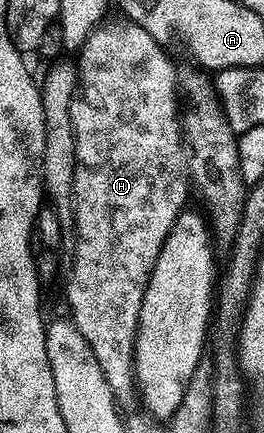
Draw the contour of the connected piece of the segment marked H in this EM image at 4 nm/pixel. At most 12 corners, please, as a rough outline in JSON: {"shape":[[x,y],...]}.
{"shape":[[78,50],[70,320],[134,393],[142,295],[190,197],[178,69]]}

